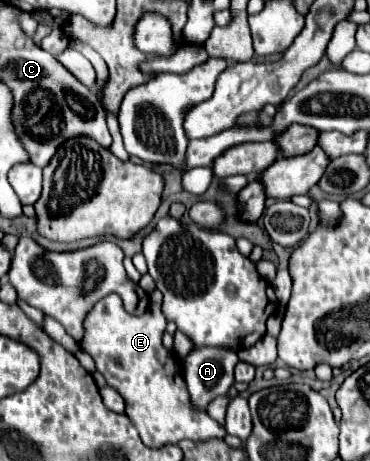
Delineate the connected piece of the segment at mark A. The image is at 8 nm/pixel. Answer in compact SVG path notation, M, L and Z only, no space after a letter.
M194 347L184 359L184 379L192 397L192 403L200 409L218 397L228 395L234 383L234 365L238 363L236 351L224 351L224 347Z

